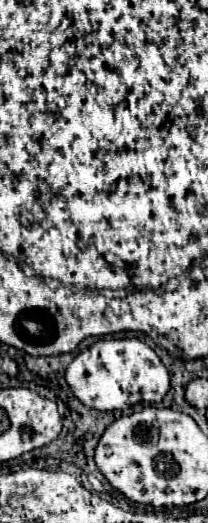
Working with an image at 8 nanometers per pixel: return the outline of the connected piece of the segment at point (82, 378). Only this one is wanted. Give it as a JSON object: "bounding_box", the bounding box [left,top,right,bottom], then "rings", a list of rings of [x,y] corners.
{"bounding_box":[65,337,169,411],"rings":[[[137,337],[101,339],[79,353],[65,371],[73,395],[95,411],[123,411],[139,403],[161,403],[169,391],[169,373],[157,353]]]}

